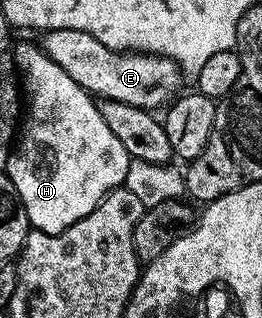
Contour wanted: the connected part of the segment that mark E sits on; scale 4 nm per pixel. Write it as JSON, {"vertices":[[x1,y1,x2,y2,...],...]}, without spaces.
{"vertices":[[51,28,40,39,39,47,42,52,49,55,51,62,55,62,55,66,67,70,69,77,84,92,88,92,101,100,127,102,131,106,158,110,157,108,161,107,164,109,182,91,183,73,181,66,166,56,150,56,148,52,116,52,107,46,103,46,103,42,99,42,99,38,95,38,83,30,71,30,70,28]]}

